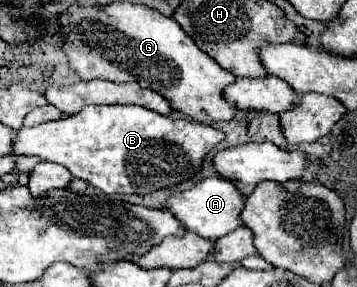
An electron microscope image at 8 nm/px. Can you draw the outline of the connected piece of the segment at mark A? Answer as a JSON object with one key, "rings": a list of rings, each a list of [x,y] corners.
{"rings":[[[205,178],[203,182],[195,184],[191,190],[177,192],[177,196],[167,200],[167,208],[181,220],[187,230],[197,232],[207,240],[219,240],[221,236],[233,232],[235,228],[245,226],[241,220],[241,212],[245,206],[245,194],[225,178]]]}

